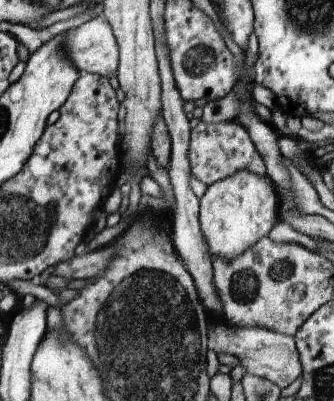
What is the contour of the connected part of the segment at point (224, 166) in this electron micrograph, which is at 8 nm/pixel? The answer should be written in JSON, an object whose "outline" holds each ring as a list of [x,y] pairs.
{"outline":[[[200,119],[199,124],[191,129],[188,157],[191,175],[194,175],[196,179],[207,186],[212,185],[215,181],[227,178],[229,175],[234,175],[240,170],[248,170],[259,176],[267,175],[263,157],[252,143],[244,125],[237,120],[206,123]]]}

